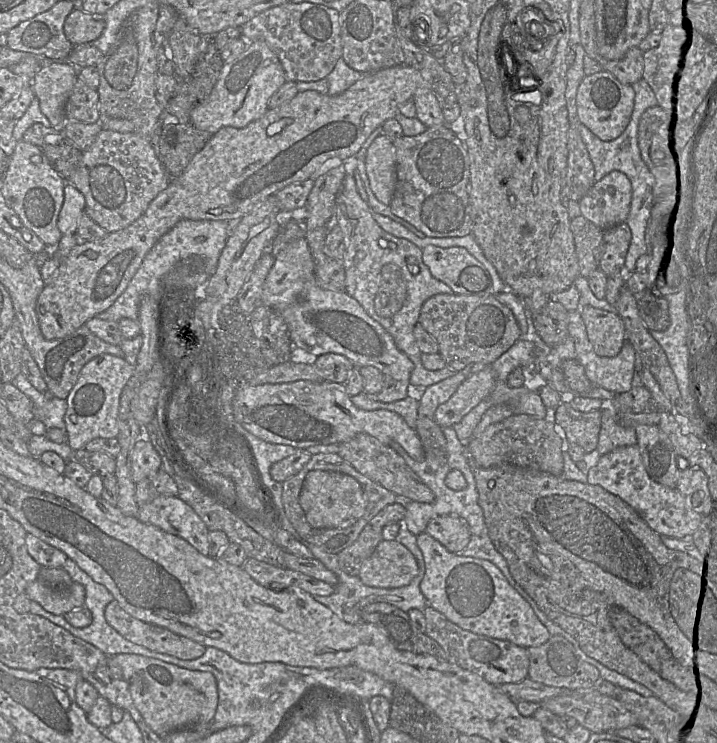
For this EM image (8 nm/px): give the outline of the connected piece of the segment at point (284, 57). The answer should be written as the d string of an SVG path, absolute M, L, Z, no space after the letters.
M288 2L267 9L241 26L248 42L263 40L279 58L287 81L318 81L332 72L342 57L340 12L312 2Z

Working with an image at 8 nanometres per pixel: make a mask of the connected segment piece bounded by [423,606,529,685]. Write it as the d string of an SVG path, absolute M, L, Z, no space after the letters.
M427 606L423 612L426 619L426 635L444 649L450 663L479 675L492 685L521 682L528 678L528 648L462 629L432 606Z

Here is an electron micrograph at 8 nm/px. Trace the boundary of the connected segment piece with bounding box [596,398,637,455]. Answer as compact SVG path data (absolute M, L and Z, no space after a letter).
M603 401L601 425L597 442L597 454L603 455L617 448L637 443L634 427L623 426L619 422L619 411L611 401Z

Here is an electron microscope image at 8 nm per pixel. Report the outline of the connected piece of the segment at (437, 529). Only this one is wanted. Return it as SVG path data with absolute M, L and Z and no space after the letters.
M439 516L432 519L425 532L439 541L447 550L461 553L470 542L467 524L457 516Z

